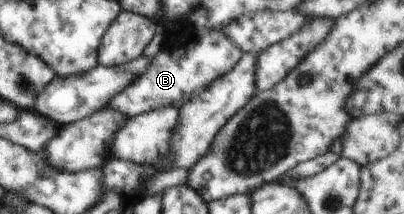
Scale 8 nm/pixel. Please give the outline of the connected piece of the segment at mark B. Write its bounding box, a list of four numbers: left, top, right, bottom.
[104,30,244,116]

